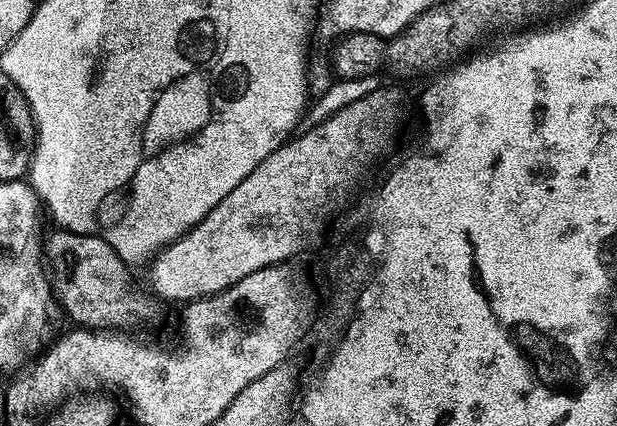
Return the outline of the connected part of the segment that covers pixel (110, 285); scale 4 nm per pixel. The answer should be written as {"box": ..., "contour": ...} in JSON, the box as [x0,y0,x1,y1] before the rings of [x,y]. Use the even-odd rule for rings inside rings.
{"box":[44,228,163,331],"contour":[[[59,228],[45,238],[44,261],[48,266],[48,276],[52,282],[52,288],[56,296],[57,304],[74,320],[75,326],[95,331],[134,331],[130,329],[142,329],[145,325],[154,325],[162,317],[163,306],[159,298],[153,292],[145,288],[137,289],[130,278],[131,266],[116,255],[116,251],[101,235],[94,233],[70,233]]]}

